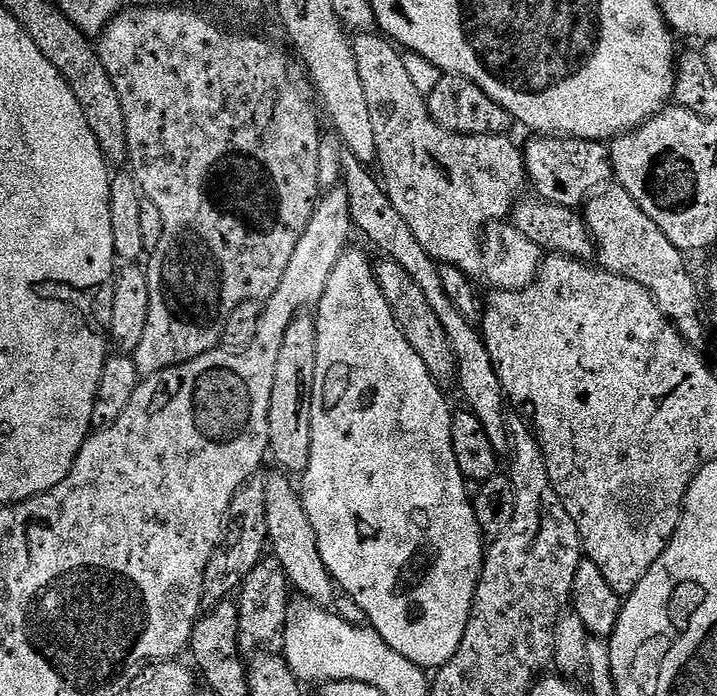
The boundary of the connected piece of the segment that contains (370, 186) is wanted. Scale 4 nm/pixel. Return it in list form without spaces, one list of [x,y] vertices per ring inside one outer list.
[[[348,158],[343,161],[342,187],[350,202],[352,227],[357,233],[361,232],[381,252],[379,254],[381,257],[402,266],[402,270],[406,270],[406,274],[414,278],[418,290],[426,294],[426,302],[430,302],[434,314],[442,322],[452,353],[456,355],[455,383],[460,384],[460,392],[468,403],[465,405],[482,422],[486,430],[486,438],[490,438],[490,446],[494,446],[496,453],[507,453],[510,448],[510,432],[508,436],[508,424],[504,421],[506,397],[504,389],[500,387],[494,362],[484,345],[484,337],[468,323],[468,320],[462,318],[460,312],[450,302],[450,298],[446,298],[446,290],[442,290],[442,278],[436,261],[430,254],[426,254],[426,250],[422,250],[422,242],[414,238],[410,226],[406,226],[406,218],[402,218],[398,210],[394,210],[394,202],[390,202],[390,198],[384,193],[383,183],[368,172],[371,171],[357,160]]]

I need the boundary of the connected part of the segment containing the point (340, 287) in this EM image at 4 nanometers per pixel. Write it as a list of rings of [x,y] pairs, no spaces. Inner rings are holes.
[[[345,250],[338,258],[338,262],[334,266],[334,270],[330,274],[330,282],[326,282],[326,290],[322,294],[322,298],[318,301],[314,308],[314,319],[316,321],[316,361],[314,362],[314,370],[312,371],[312,405],[310,406],[310,462],[308,469],[302,473],[302,481],[304,480],[304,488],[299,489],[300,499],[304,502],[304,509],[306,510],[306,518],[310,518],[310,526],[314,530],[314,538],[316,539],[316,546],[318,554],[322,558],[322,562],[326,566],[328,573],[332,575],[332,583],[337,589],[340,588],[357,604],[358,607],[364,611],[364,616],[367,623],[375,632],[380,635],[382,642],[390,648],[390,650],[397,652],[402,658],[410,661],[411,664],[416,664],[417,667],[425,670],[438,670],[446,662],[450,662],[450,658],[454,658],[454,654],[458,650],[458,646],[464,637],[464,631],[468,625],[468,619],[472,616],[472,603],[474,602],[474,594],[476,587],[480,581],[480,571],[484,568],[484,557],[486,555],[486,540],[485,537],[480,535],[480,527],[476,521],[476,515],[472,509],[472,500],[470,499],[470,492],[467,492],[466,481],[462,470],[458,470],[458,458],[454,458],[454,450],[452,449],[452,417],[454,415],[453,409],[448,409],[448,404],[444,401],[441,385],[433,380],[432,375],[426,370],[426,366],[422,362],[422,358],[418,358],[418,354],[410,346],[410,342],[401,332],[400,327],[396,325],[394,314],[390,310],[390,306],[386,302],[380,287],[376,282],[376,275],[374,273],[373,261],[368,261],[366,257],[360,252],[352,252],[353,250]]]

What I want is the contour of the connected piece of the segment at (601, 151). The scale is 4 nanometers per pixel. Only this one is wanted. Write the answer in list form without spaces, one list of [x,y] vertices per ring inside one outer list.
[[[541,136],[532,140],[523,149],[524,168],[529,185],[534,186],[539,199],[574,210],[613,181],[611,153],[601,141]]]

